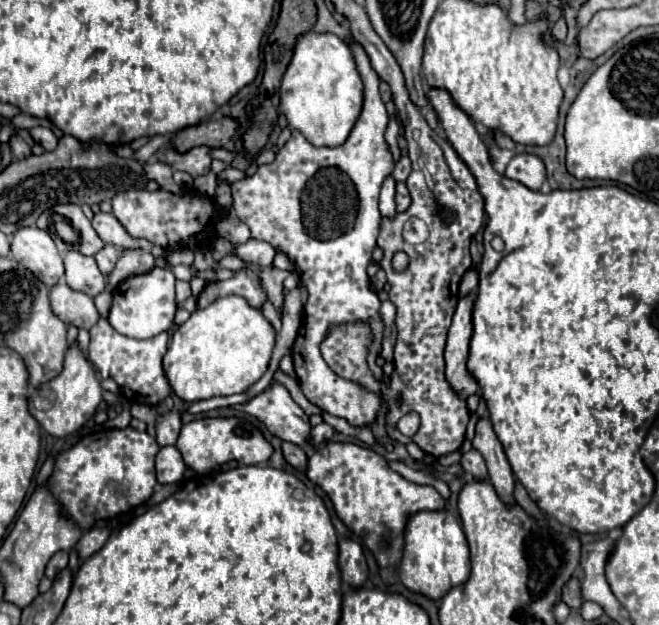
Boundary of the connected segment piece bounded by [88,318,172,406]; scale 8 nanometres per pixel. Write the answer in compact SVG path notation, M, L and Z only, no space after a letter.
M100 318L96 326L90 328L90 360L96 364L103 379L114 378L120 388L132 392L134 400L156 406L160 400L172 394L168 380L162 370L162 356L168 348L168 334L162 332L148 340L134 340L118 334L106 318Z

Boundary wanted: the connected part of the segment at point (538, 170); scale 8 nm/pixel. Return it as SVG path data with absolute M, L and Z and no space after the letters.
M516 154L510 160L504 176L522 182L530 190L540 190L542 182L546 180L546 168L544 162L534 154Z

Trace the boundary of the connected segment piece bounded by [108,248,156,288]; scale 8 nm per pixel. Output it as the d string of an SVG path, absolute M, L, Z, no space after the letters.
M122 248L122 256L118 258L118 264L114 268L114 272L110 272L108 276L108 284L112 288L116 288L122 280L136 276L136 274L146 274L150 272L156 264L154 264L154 256L148 250L142 248Z

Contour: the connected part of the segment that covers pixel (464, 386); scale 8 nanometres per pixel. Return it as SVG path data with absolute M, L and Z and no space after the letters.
M474 294L462 298L456 306L452 326L448 330L444 360L446 360L446 380L452 386L452 390L460 398L468 398L476 394L478 384L466 370L466 358L468 358L468 346L472 336L472 302Z

